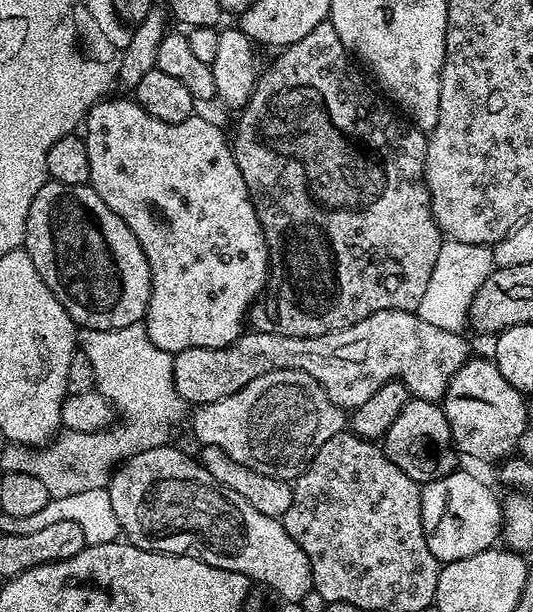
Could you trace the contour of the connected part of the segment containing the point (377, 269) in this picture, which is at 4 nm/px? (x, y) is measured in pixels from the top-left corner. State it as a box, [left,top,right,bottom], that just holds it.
[232,21,444,337]

